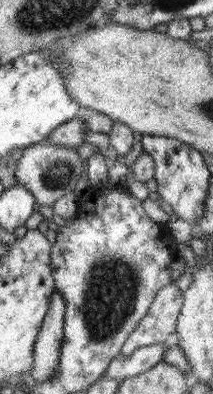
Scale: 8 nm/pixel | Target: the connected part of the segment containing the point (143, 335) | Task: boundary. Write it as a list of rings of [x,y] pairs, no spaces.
[[[175,282],[160,288],[148,313],[124,342],[121,354],[130,356],[137,348],[163,343],[175,332],[182,306],[183,292],[176,287]]]

